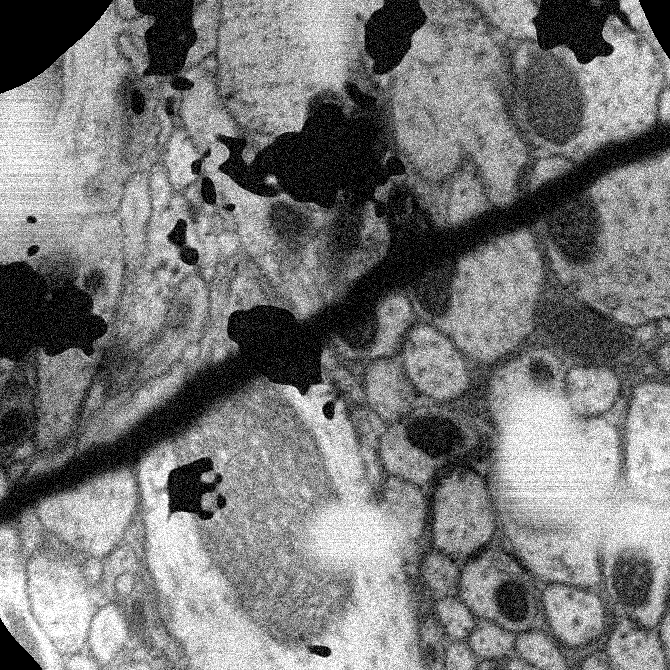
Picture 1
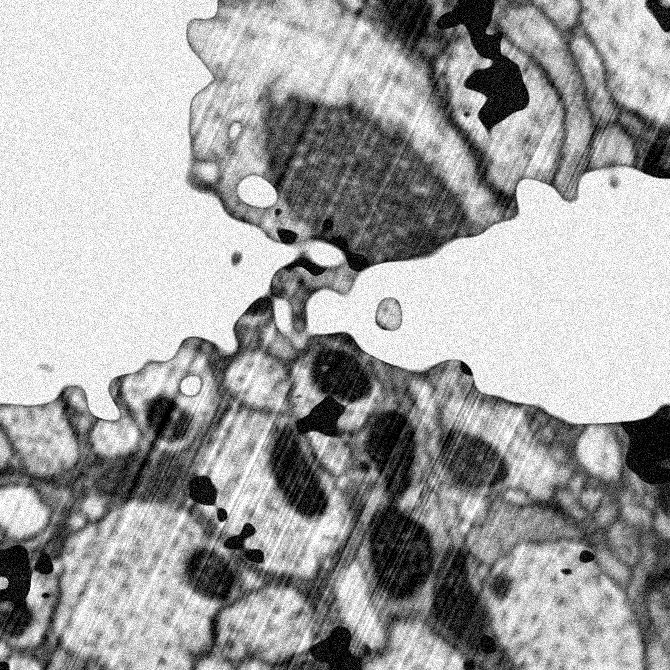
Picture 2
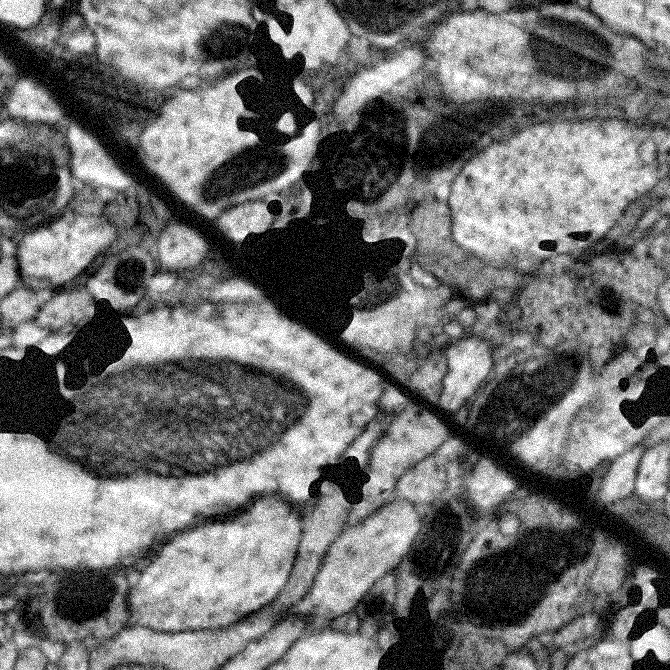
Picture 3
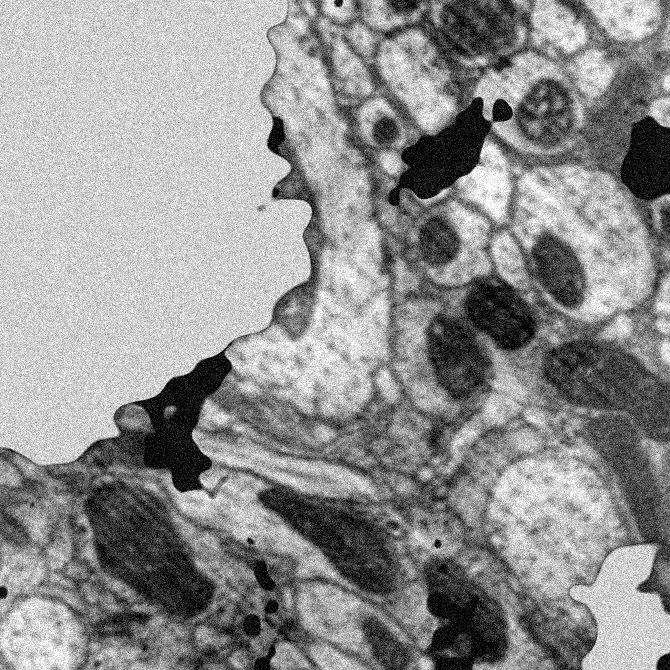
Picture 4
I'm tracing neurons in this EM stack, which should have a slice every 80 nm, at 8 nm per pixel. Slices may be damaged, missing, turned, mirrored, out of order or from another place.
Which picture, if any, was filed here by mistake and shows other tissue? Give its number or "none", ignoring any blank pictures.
none

